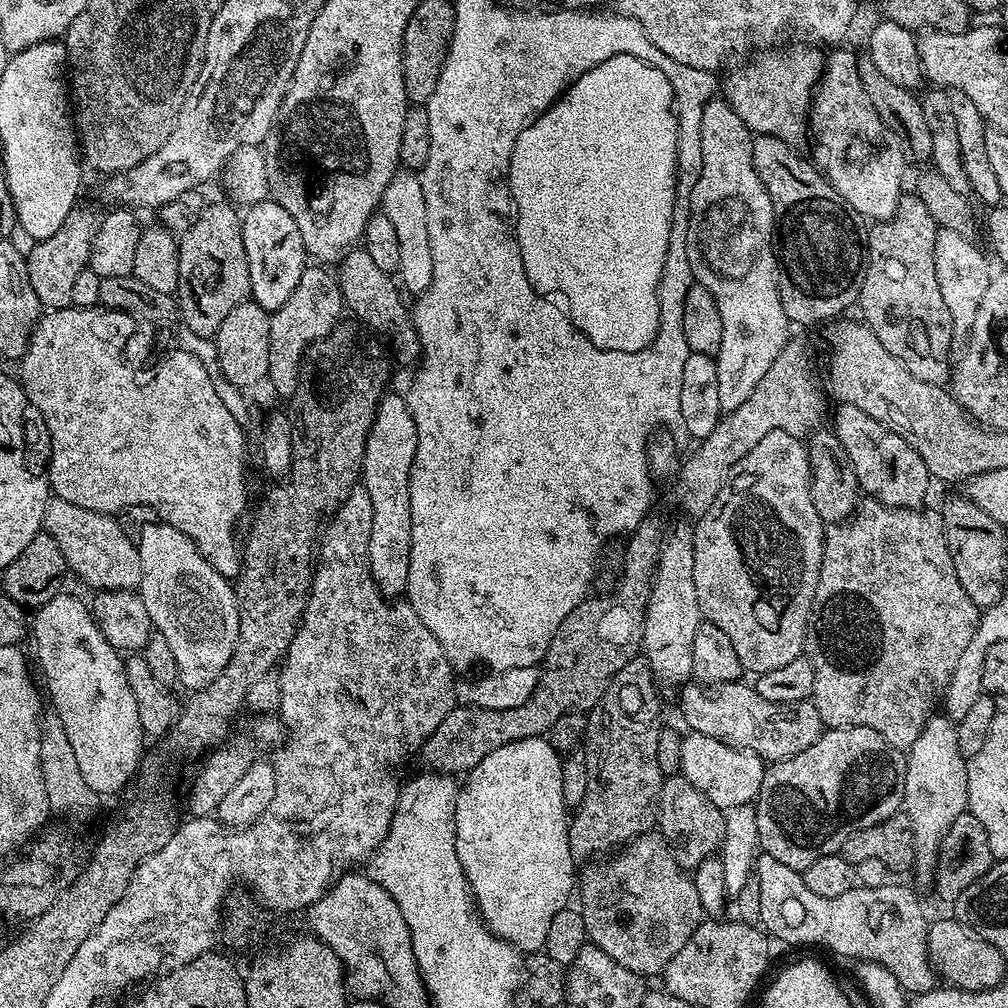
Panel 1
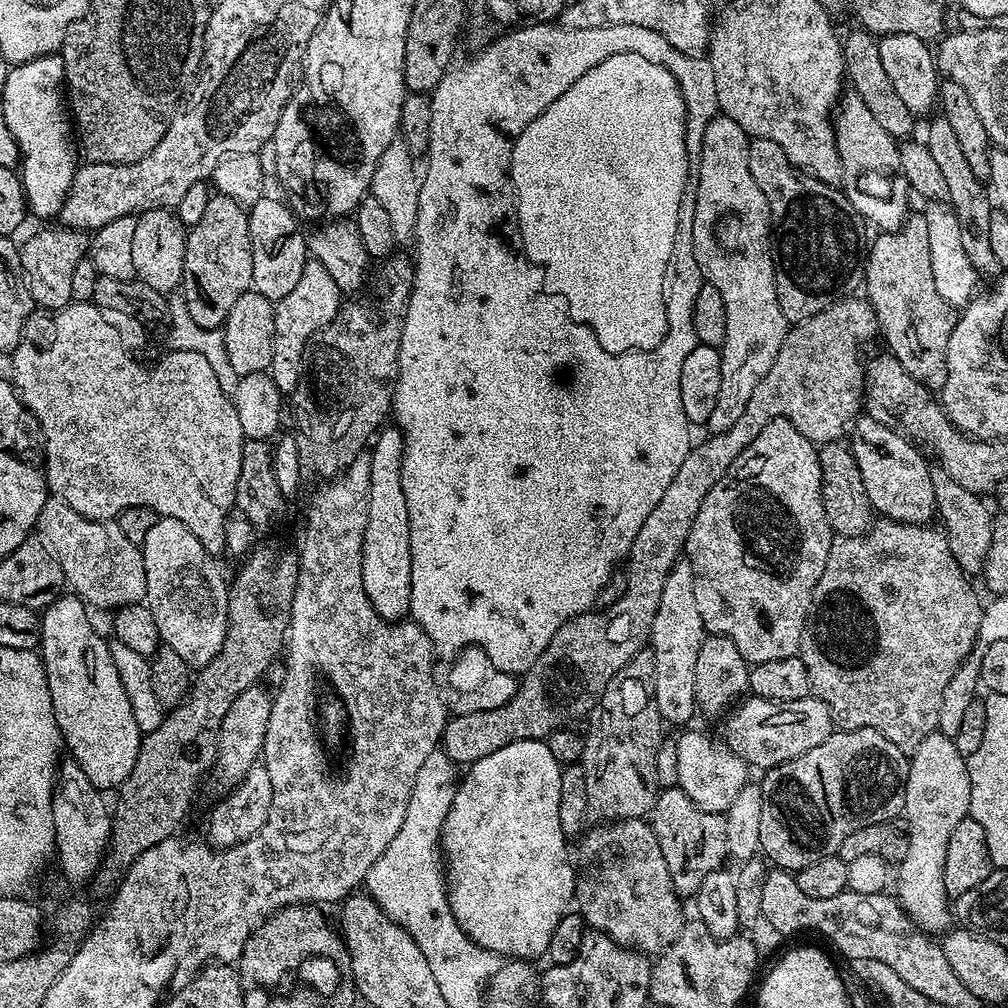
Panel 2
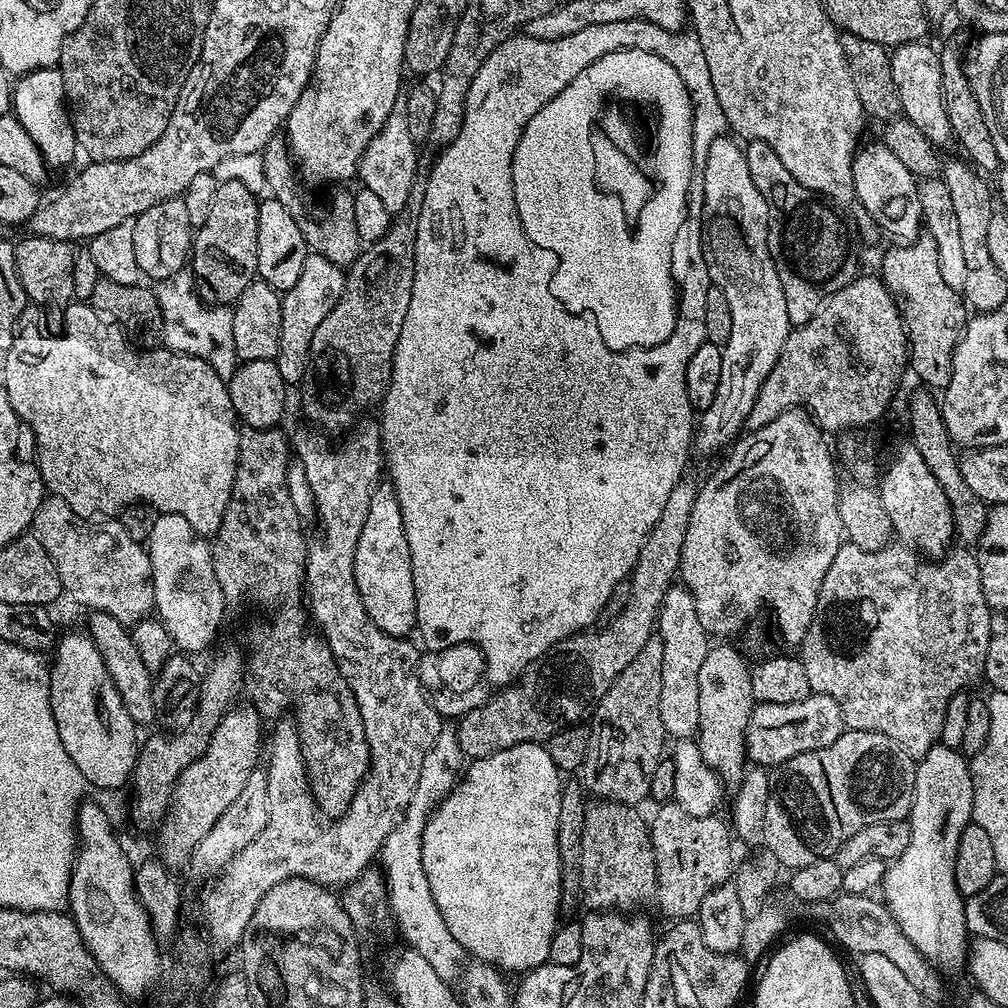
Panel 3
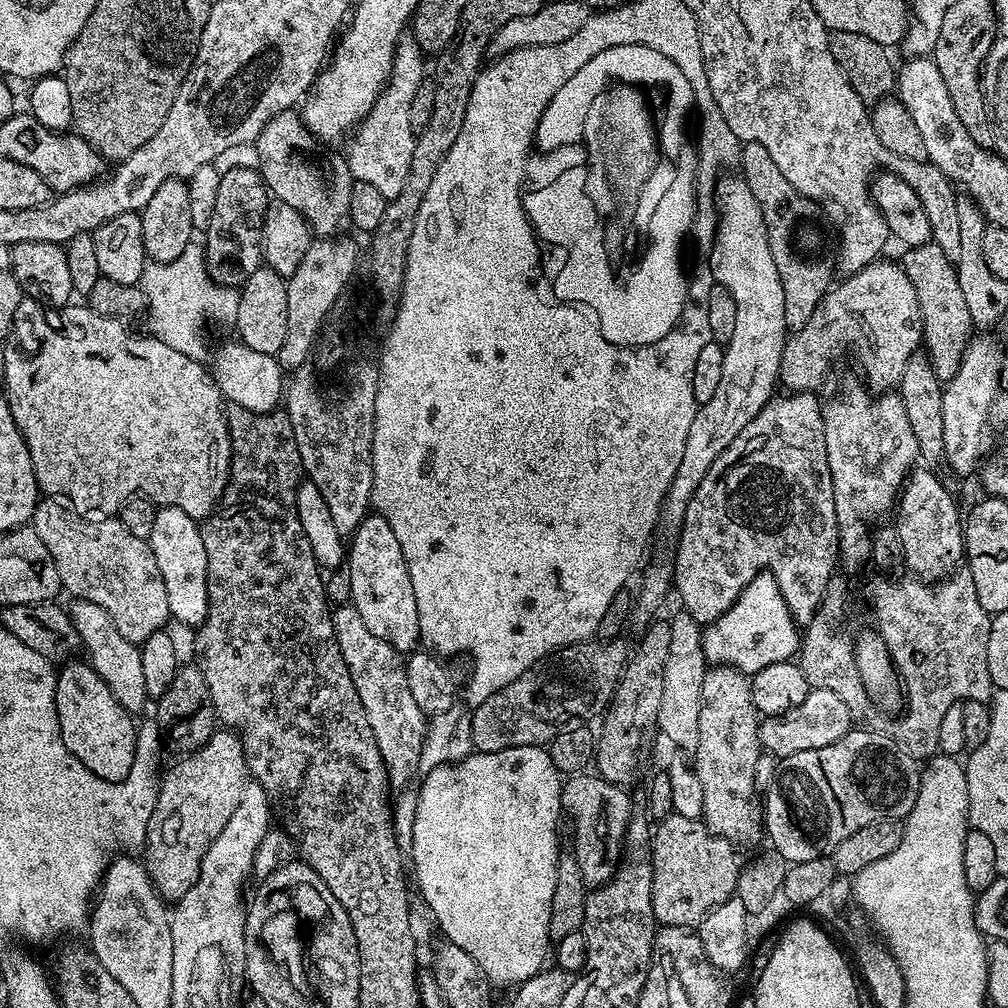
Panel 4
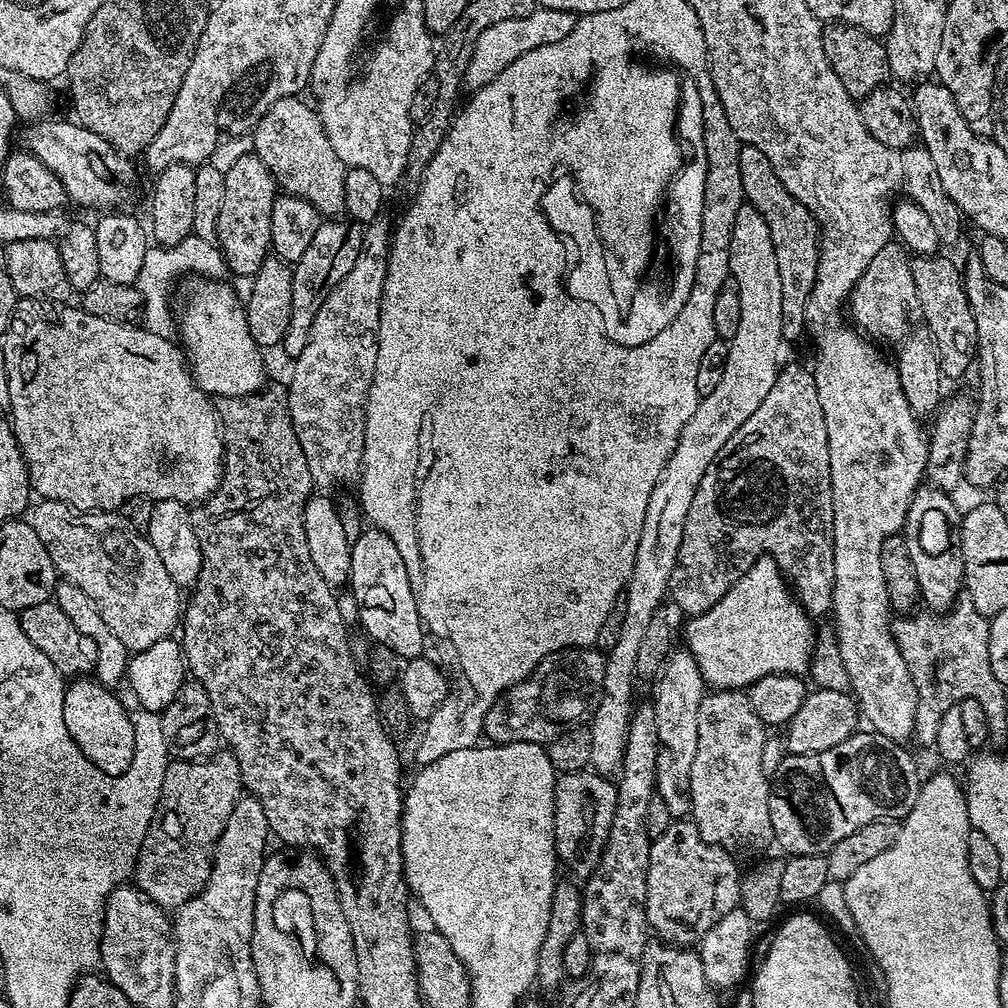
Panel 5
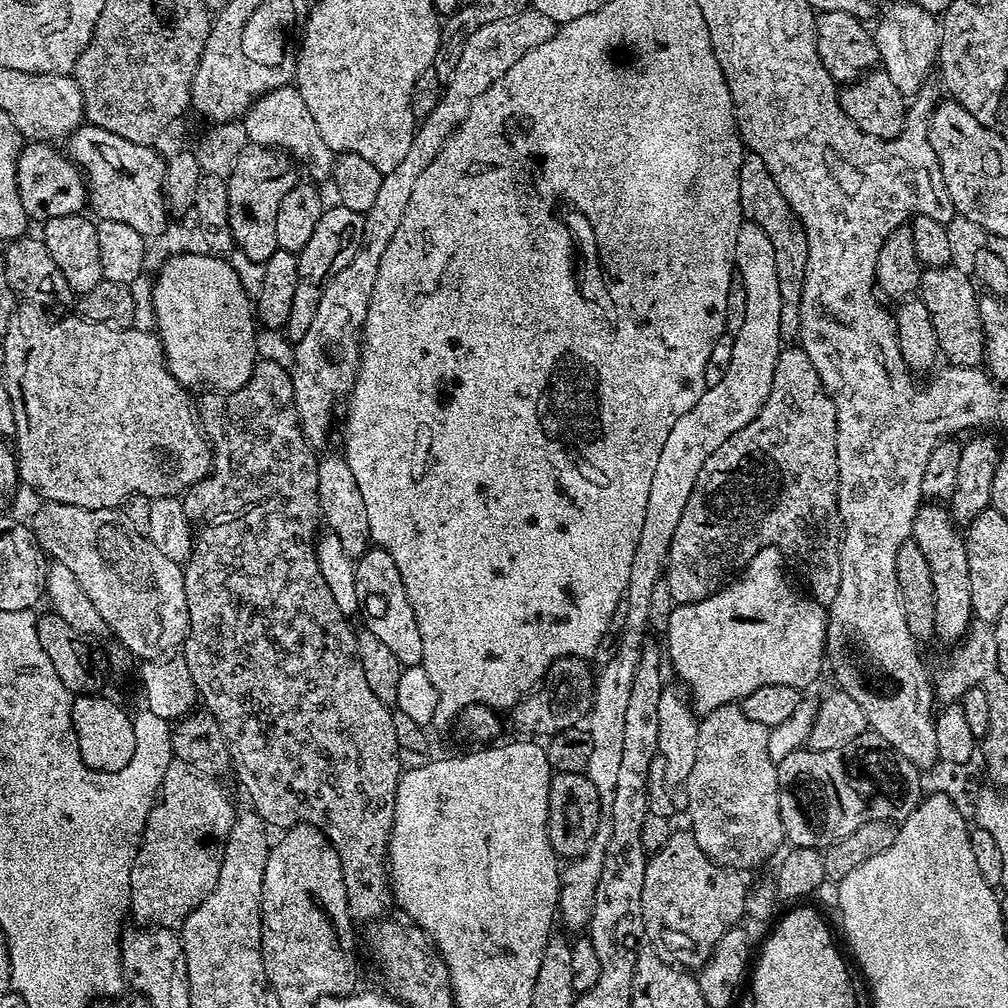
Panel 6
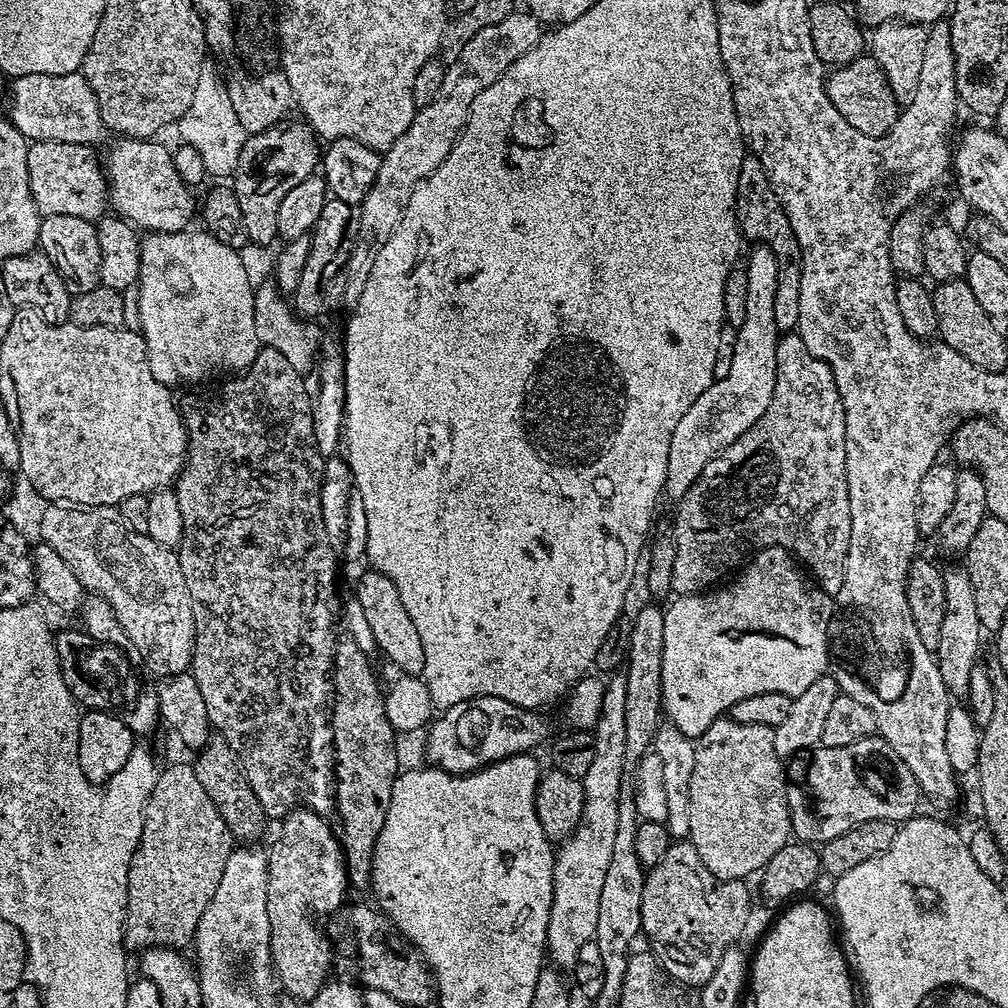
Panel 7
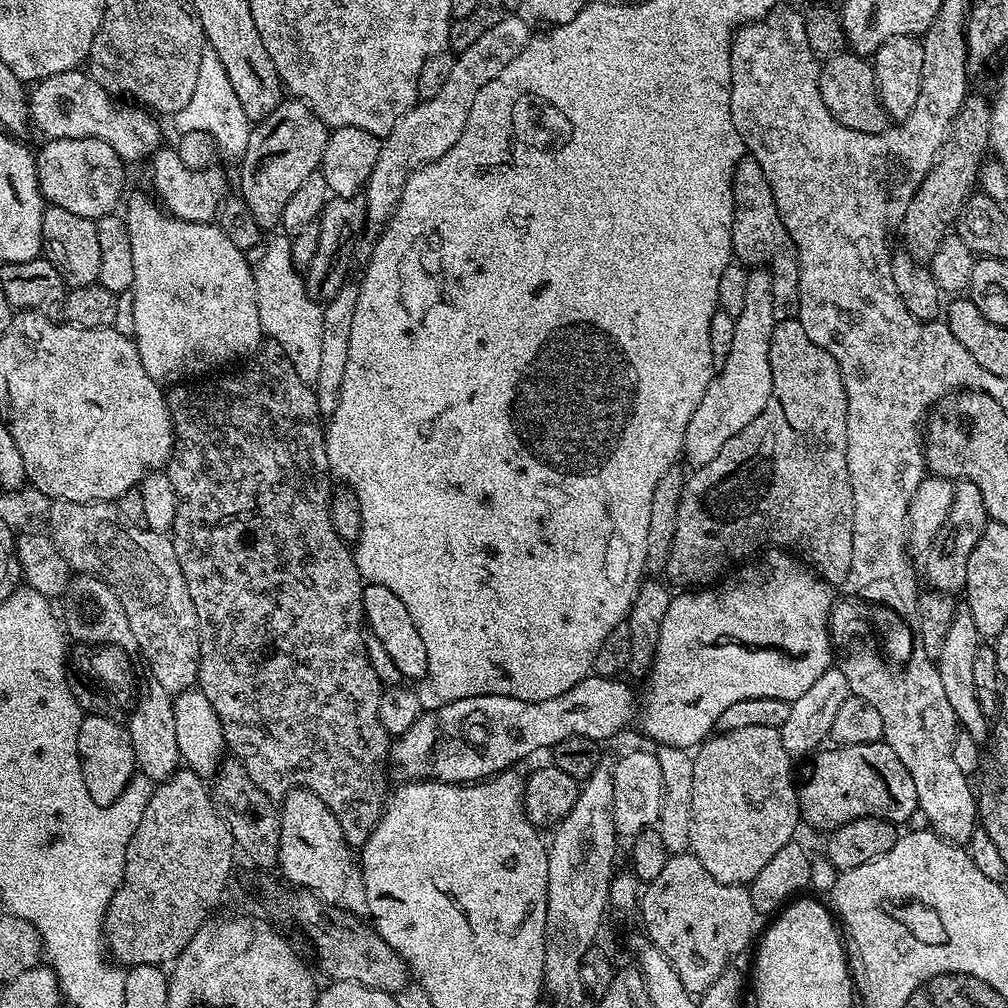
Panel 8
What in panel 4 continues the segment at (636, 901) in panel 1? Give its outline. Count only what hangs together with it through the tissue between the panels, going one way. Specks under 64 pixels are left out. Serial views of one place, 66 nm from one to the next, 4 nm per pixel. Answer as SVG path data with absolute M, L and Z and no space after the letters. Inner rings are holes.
M572 774L563 781L560 807L563 815L572 819L571 851L576 854L578 870L582 870L584 883L599 886L608 883L618 871L622 851L626 844L628 824L634 818L632 800L619 784L606 782L598 774Z

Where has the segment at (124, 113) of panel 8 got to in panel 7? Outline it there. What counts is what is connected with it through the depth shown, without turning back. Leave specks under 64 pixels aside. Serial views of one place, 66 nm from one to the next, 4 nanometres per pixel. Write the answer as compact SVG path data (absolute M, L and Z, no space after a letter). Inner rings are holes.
M80 72L70 74L26 74L15 77L11 81L12 93L8 96L8 109L6 115L12 125L21 132L30 142L37 140L53 140L54 142L70 142L71 144L99 145L99 140L106 136L106 129L102 122L102 116L98 110L98 102L86 82L86 78Z

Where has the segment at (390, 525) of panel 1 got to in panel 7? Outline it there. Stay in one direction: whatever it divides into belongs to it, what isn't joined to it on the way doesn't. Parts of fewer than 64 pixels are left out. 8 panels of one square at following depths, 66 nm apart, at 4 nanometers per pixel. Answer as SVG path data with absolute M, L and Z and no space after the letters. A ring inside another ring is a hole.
M367 570L360 576L360 585L354 589L354 595L366 612L366 619L374 632L376 647L394 667L409 676L420 676L424 670L426 654L422 654L422 638L418 638L418 629L410 614L406 614L406 606L402 606L402 598L398 598L398 586L386 578L386 574L375 570Z

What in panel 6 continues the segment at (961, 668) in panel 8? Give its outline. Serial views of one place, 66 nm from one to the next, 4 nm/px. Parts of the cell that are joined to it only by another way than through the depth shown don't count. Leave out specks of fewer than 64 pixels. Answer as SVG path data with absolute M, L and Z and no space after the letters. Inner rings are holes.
M928 502L916 511L912 540L926 556L926 566L930 566L930 579L934 582L936 636L947 646L955 645L963 640L974 623L970 602L970 562L966 562L964 536L947 507Z

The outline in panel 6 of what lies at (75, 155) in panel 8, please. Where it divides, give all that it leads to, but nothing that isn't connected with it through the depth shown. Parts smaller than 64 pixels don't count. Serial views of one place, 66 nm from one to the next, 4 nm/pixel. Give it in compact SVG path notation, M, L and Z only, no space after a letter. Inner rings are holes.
M28 142L20 149L18 158L18 198L22 198L22 210L33 221L43 222L59 216L75 216L85 211L88 202L88 185L79 168L68 159L59 147L48 142Z

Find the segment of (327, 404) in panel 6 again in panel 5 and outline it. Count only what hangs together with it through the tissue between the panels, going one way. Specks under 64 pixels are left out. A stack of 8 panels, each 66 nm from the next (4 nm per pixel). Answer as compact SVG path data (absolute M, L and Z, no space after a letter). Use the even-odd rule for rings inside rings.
M538 6L522 18L510 18L506 22L494 22L494 26L486 26L486 30L482 30L482 34L478 34L478 38L470 45L464 64L463 83L467 87L469 84L469 89L472 90L490 83L495 76L502 74L502 70L506 70L506 66L510 66L510 62L522 58L522 54L538 50L538 46L550 46L550 42L560 42L562 38L566 38L566 34L570 34L570 30L576 25L577 19L575 12ZM381 214L363 225L364 237L358 258L354 258L354 267L334 290L330 290L330 294L326 294L326 302L322 302L314 326L310 326L310 338L306 338L302 354L291 361L292 377L286 380L288 413L294 434L298 434L298 446L302 446L302 454L306 454L306 466L310 466L313 485L324 490L331 490L335 484L359 481L364 466L364 407L376 373L380 302L388 269L388 249L392 246L394 233L393 221L388 221L386 216Z

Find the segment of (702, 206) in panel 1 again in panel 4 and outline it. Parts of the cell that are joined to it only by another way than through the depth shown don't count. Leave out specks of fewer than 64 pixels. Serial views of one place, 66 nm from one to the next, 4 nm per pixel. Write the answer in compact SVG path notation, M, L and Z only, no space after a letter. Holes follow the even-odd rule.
M735 175L728 176L725 180L723 177L719 181L716 190L716 241L710 246L711 279L730 290L734 298L734 335L724 349L722 382L718 382L718 391L714 393L714 398L699 405L690 426L690 434L686 438L682 462L674 474L664 506L660 509L659 523L672 534L679 533L684 524L686 506L690 498L694 498L694 490L698 490L712 463L768 405L769 400L773 399L780 379L784 341L790 335L786 326L786 298L782 294L782 282L778 278L778 266L774 266L774 254L770 254L762 206L758 206L758 198L750 194L750 186L746 186L743 175Z

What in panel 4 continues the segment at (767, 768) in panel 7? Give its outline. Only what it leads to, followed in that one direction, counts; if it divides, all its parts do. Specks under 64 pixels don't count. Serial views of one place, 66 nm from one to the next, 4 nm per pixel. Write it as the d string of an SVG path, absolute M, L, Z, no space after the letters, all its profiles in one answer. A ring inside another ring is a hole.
M712 666L709 667L708 671L704 673L702 678L702 714L698 714L698 746L694 753L694 771L701 782L702 794L702 819L704 825L716 836L726 838L734 846L741 846L740 844L756 844L759 840L762 840L762 804L756 795L758 795L758 789L755 784L754 768L755 763L758 762L758 758L762 753L762 745L760 743L760 722L761 715L757 712L754 706L754 698L750 698L750 686L752 685L751 679L745 673L739 672L737 668L725 668L723 666Z

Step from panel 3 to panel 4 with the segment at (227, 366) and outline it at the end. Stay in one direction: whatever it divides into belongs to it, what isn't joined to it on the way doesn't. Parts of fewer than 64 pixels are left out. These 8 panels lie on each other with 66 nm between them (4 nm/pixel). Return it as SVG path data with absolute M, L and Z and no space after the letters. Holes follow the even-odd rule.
M194 240L174 262L149 261L143 267L138 287L148 300L147 311L151 316L147 328L149 335L200 363L205 363L212 354L204 334L206 324L214 319L220 324L232 326L238 318L241 289L233 285L217 284L213 280L208 272L203 245Z

